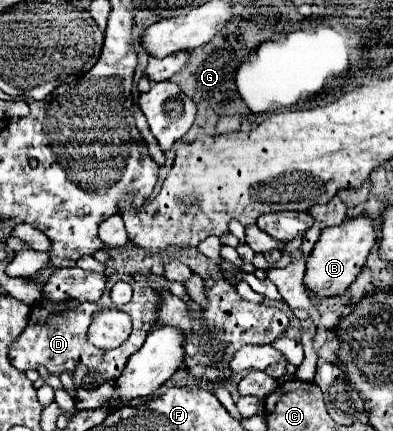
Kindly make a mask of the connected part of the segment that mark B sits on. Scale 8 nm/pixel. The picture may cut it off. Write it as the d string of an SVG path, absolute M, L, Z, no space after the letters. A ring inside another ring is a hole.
M358 216L354 220L344 220L340 226L326 228L316 242L312 254L306 258L306 274L304 274L304 286L310 294L316 294L320 298L324 296L340 296L346 292L346 288L356 280L360 274L368 252L372 250L376 242L374 232L374 220Z

